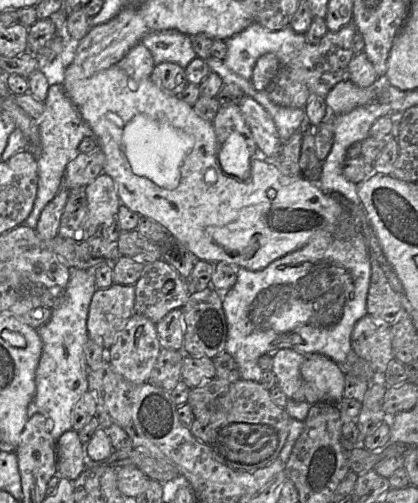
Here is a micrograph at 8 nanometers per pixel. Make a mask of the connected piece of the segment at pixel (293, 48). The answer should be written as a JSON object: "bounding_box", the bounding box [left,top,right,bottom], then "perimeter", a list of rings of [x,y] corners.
{"bounding_box":[223,22,306,80],"perimeter":[[[252,22],[243,31],[224,41],[227,46],[227,54],[223,62],[234,73],[251,80],[254,65],[260,56],[273,53],[281,64],[288,63],[303,47],[306,37],[305,34],[296,33],[289,26],[281,30],[271,31],[257,22]]]}

